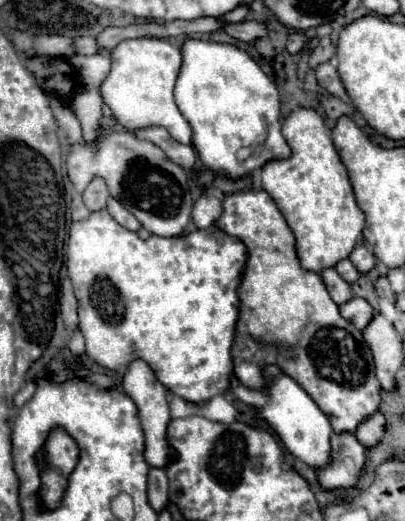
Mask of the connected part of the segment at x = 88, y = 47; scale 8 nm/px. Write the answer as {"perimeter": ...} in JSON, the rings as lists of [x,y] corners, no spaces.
{"perimeter":[[[76,38],[76,52],[78,54],[86,54],[86,56],[92,56],[92,54],[98,54],[100,52],[100,46],[96,42],[96,38]]]}

